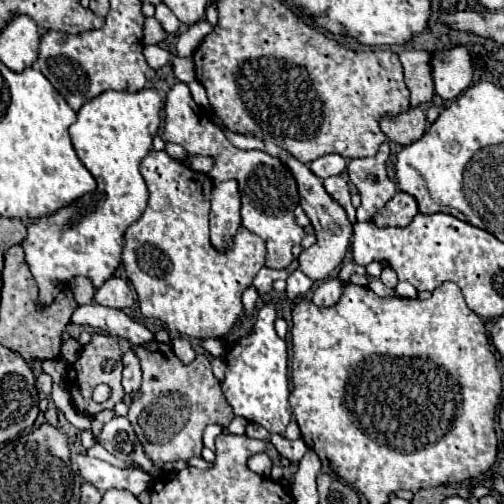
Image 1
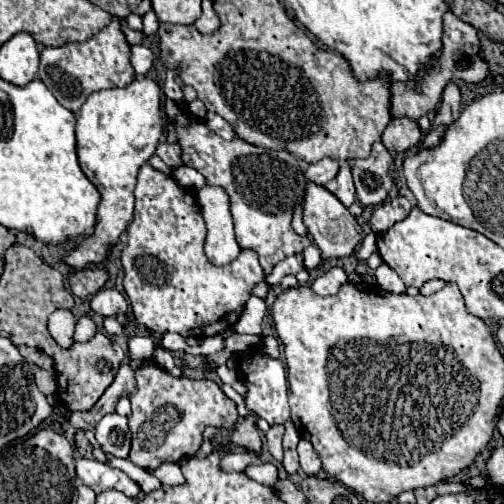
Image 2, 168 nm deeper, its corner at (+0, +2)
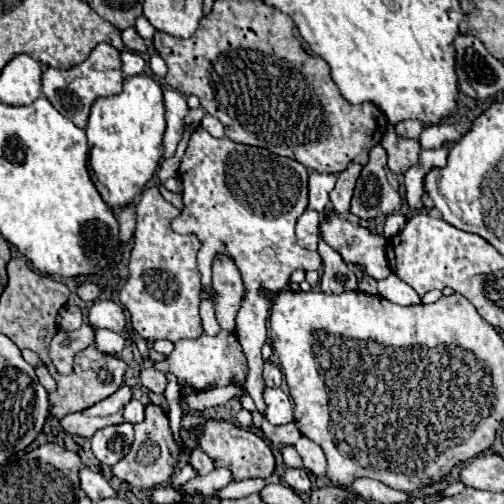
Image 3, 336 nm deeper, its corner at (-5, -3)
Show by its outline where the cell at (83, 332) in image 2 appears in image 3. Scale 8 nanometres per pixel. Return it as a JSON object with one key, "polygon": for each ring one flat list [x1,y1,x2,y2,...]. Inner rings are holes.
{"polygon":[[82,325,78,331,58,331,50,343,50,359,60,375,72,373,72,359,78,351,90,347,94,341,94,329]]}

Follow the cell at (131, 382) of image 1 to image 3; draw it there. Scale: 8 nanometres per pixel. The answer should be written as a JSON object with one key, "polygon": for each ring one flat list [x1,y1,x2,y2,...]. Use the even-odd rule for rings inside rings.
{"polygon":[[122,385,112,397,106,397,100,401,100,405,92,405,80,413,66,415,60,425,66,433,78,435,78,437,92,437,98,429,108,425,118,425,124,421,122,411,128,405,132,393,128,385]]}

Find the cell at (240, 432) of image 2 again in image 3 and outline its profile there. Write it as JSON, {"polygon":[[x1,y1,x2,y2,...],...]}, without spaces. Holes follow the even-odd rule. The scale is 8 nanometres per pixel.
{"polygon":[[186,413,182,417,182,429,190,431,194,427,200,427,202,433,196,435,198,447,214,461,214,467,226,467,232,473,234,481,242,481,242,479,268,479,274,473,274,455,270,451,270,447,266,445,266,441,258,435,254,435,252,431,246,431,242,427,236,427,230,421,218,421,218,419,204,419,204,417,196,417,192,413]]}

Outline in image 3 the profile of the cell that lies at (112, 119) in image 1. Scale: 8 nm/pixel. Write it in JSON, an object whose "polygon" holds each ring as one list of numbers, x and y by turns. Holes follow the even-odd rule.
{"polygon":[[150,75,124,79,124,89,112,97,100,97,92,105,86,125,90,147,90,169,102,199,112,207,124,207,152,179,162,157,162,135,166,129,162,87]]}

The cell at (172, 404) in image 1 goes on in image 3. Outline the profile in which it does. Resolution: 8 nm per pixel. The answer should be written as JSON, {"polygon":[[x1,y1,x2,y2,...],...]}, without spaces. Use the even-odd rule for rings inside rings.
{"polygon":[[150,403,146,407,146,419,142,423,134,425,134,443,132,443,130,453,112,467,112,473,120,481,126,481,132,487,154,489,172,477,178,457,180,457,180,449,178,449,176,441,172,439,172,431,168,427,168,417,162,413,162,409,158,405]]}

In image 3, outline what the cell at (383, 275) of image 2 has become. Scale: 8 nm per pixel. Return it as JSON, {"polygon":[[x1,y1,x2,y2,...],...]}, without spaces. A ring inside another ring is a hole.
{"polygon":[[394,273,378,281,378,295,396,305,418,305,420,303,420,295]]}

